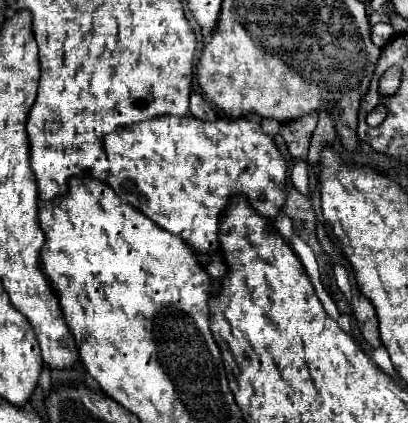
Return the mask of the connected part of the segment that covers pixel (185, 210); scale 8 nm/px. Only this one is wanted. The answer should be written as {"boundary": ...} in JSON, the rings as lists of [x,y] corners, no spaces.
{"boundary":[[[192,92],[190,94],[190,116],[164,116],[164,118],[150,118],[150,120],[144,120],[144,122],[136,122],[132,126],[122,126],[122,128],[116,128],[112,132],[108,132],[104,136],[104,152],[108,156],[108,162],[110,162],[110,172],[108,172],[108,186],[112,186],[112,190],[116,190],[116,194],[120,198],[124,198],[126,202],[132,202],[132,206],[136,206],[142,214],[146,214],[148,218],[152,218],[152,222],[156,222],[160,228],[168,230],[170,234],[176,234],[180,236],[184,242],[188,242],[196,252],[218,252],[218,220],[220,220],[220,214],[224,212],[224,206],[228,204],[228,198],[234,196],[234,194],[244,194],[248,196],[250,200],[250,206],[254,210],[258,210],[260,214],[264,214],[266,218],[270,218],[274,222],[276,214],[282,210],[284,206],[284,200],[286,200],[286,162],[284,158],[280,156],[274,140],[262,132],[260,124],[258,122],[252,122],[244,116],[240,118],[234,118],[234,120],[216,120],[216,122],[206,122],[210,120],[208,118],[208,110],[214,110],[210,108],[212,104],[200,94],[200,92]]]}

